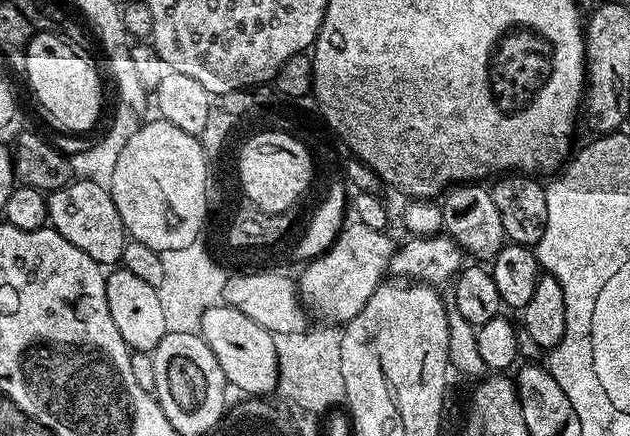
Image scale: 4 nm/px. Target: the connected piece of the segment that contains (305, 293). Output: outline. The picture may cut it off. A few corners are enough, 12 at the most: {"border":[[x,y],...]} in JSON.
{"border":[[348,223],[304,265],[300,300],[345,326],[383,282],[396,250]]}

